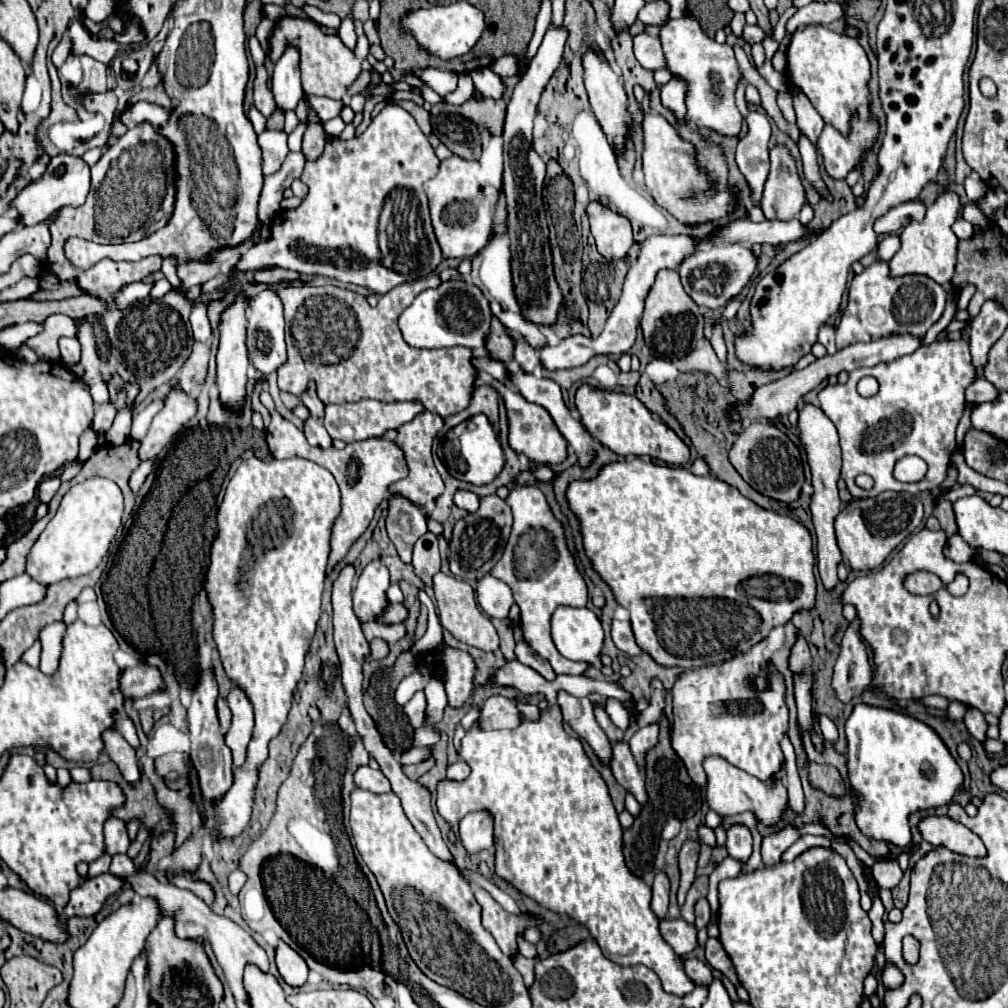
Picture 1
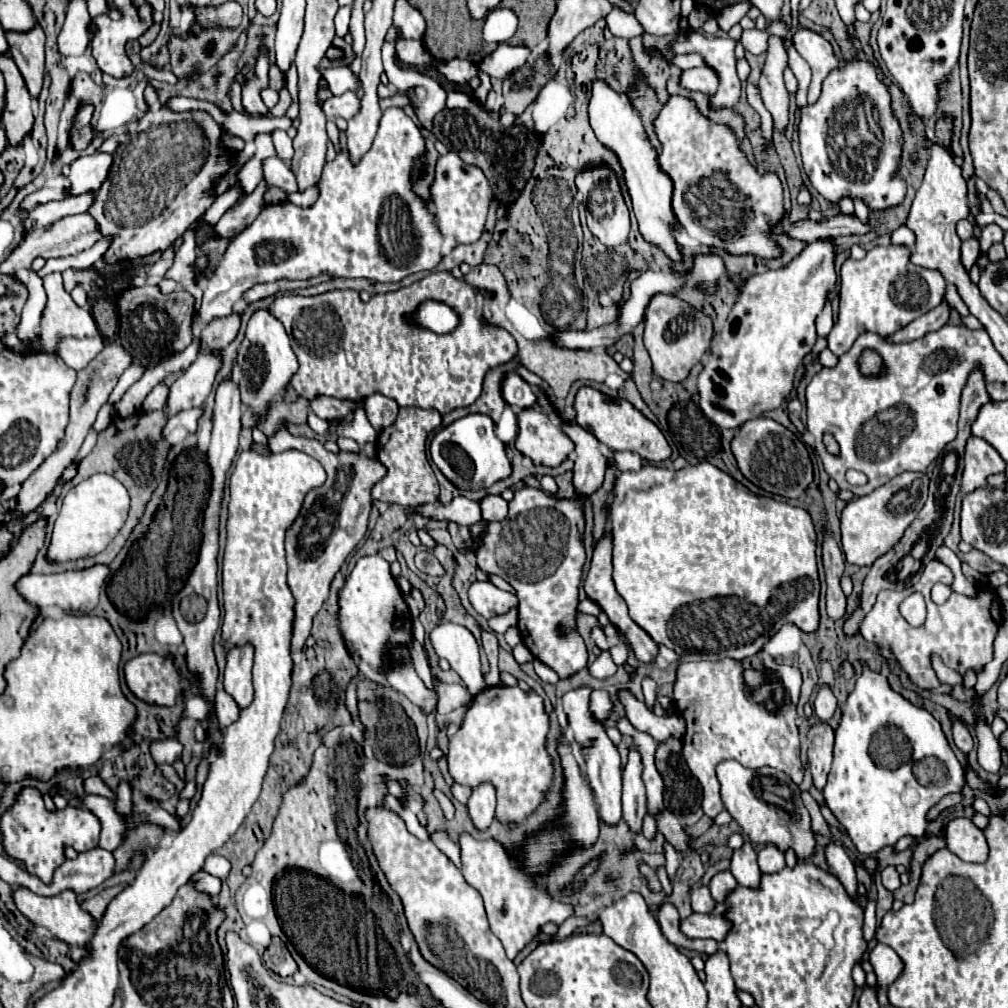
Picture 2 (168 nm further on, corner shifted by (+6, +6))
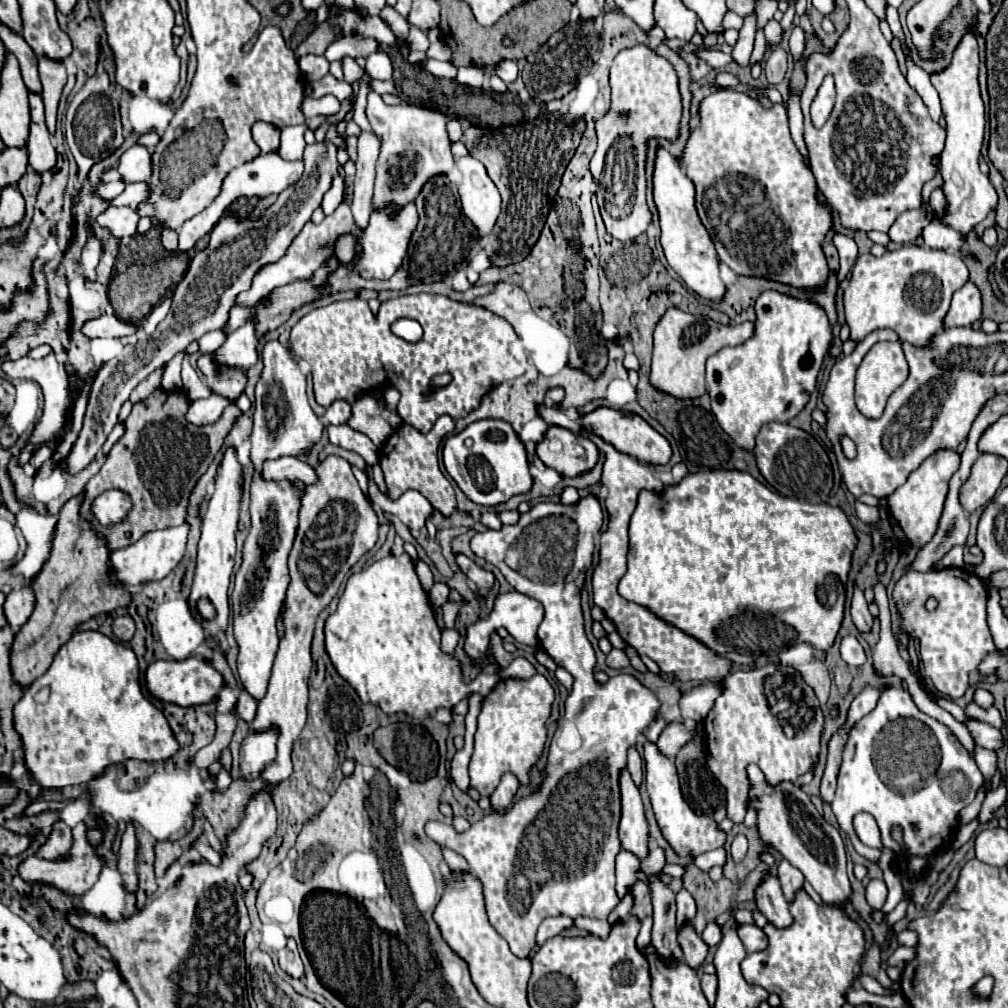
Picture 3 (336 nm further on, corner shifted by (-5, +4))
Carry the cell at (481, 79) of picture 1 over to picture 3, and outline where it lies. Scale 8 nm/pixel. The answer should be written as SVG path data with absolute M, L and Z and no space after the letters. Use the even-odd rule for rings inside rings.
M461 67L461 69L458 69L458 75L460 75L460 78L455 80L459 84L471 88L482 88L484 77L482 77L482 71L478 67Z

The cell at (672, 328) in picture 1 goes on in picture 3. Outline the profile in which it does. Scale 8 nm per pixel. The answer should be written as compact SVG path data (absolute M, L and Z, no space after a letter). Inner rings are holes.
M668 309L654 331L654 357L650 371L650 385L676 399L698 399L706 393L706 359L716 355L722 347L740 345L754 335L754 323L718 325L702 315L690 315L680 309Z

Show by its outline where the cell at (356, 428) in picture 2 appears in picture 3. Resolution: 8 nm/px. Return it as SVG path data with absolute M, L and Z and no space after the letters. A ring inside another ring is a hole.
M330 425L328 435L330 435L330 443L344 447L348 451L356 451L370 467L378 463L378 447L364 433L358 433L346 425L338 425L338 427Z

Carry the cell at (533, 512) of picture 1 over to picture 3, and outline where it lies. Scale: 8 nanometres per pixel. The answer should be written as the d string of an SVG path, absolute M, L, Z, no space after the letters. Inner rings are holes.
M584 497L576 505L562 503L538 503L524 513L518 525L504 525L500 531L488 529L472 537L474 555L496 565L506 581L528 597L538 599L544 605L544 621L538 627L538 639L544 651L554 659L558 667L564 667L574 677L574 689L566 699L566 715L558 723L552 745L548 749L546 777L542 779L536 793L514 801L510 809L492 811L464 833L458 833L452 825L430 821L426 823L426 835L440 847L452 849L462 855L472 873L482 883L484 905L490 925L508 941L516 957L526 957L534 949L536 929L546 917L568 915L568 917L594 917L606 919L618 905L614 891L614 861L622 851L618 839L620 823L620 773L626 767L626 753L636 745L638 735L656 719L660 699L654 691L644 687L634 675L620 673L600 684L594 679L594 649L584 633L584 619L580 609L580 591L584 585L586 569L592 565L594 535L602 527L602 507L596 497Z

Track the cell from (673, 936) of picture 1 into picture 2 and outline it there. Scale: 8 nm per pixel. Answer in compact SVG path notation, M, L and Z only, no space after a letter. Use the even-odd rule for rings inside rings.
M691 913L687 919L681 919L681 933L689 939L717 939L719 943L725 939L731 923L725 917L717 915L701 915Z

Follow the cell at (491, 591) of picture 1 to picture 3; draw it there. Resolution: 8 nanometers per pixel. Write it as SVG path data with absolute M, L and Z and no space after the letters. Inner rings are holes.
M510 591L504 595L498 595L494 601L494 609L488 617L494 629L504 627L518 643L524 645L536 645L536 629L544 619L544 607L518 591Z

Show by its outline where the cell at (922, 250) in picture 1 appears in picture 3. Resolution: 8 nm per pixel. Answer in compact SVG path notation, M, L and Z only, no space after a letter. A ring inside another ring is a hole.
M970 23L966 35L954 49L952 63L944 67L942 71L936 71L930 75L932 85L940 93L942 101L942 111L946 117L946 149L942 153L942 165L940 173L944 177L944 195L948 199L948 213L946 213L946 225L968 235L974 225L986 219L986 215L998 205L998 193L990 179L980 171L978 159L980 159L980 149L984 143L984 101L980 95L980 85L978 85L978 67L980 67L980 57L978 57L978 41L976 41L976 31L974 23Z

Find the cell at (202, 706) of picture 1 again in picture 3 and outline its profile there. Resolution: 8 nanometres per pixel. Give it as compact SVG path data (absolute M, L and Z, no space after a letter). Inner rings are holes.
M228 449L224 453L224 461L220 467L220 477L214 485L214 493L206 505L206 513L202 515L202 535L198 541L198 565L196 565L196 575L194 575L194 585L192 585L192 595L190 601L200 601L200 599L210 599L212 605L216 607L216 619L206 623L206 635L216 639L216 631L224 631L228 617L230 617L230 607L228 607L228 585L230 585L230 575L234 569L234 553L236 553L236 541L234 533L238 527L238 509L240 509L240 489L238 489L238 479L240 479L240 463L234 453L234 449Z

